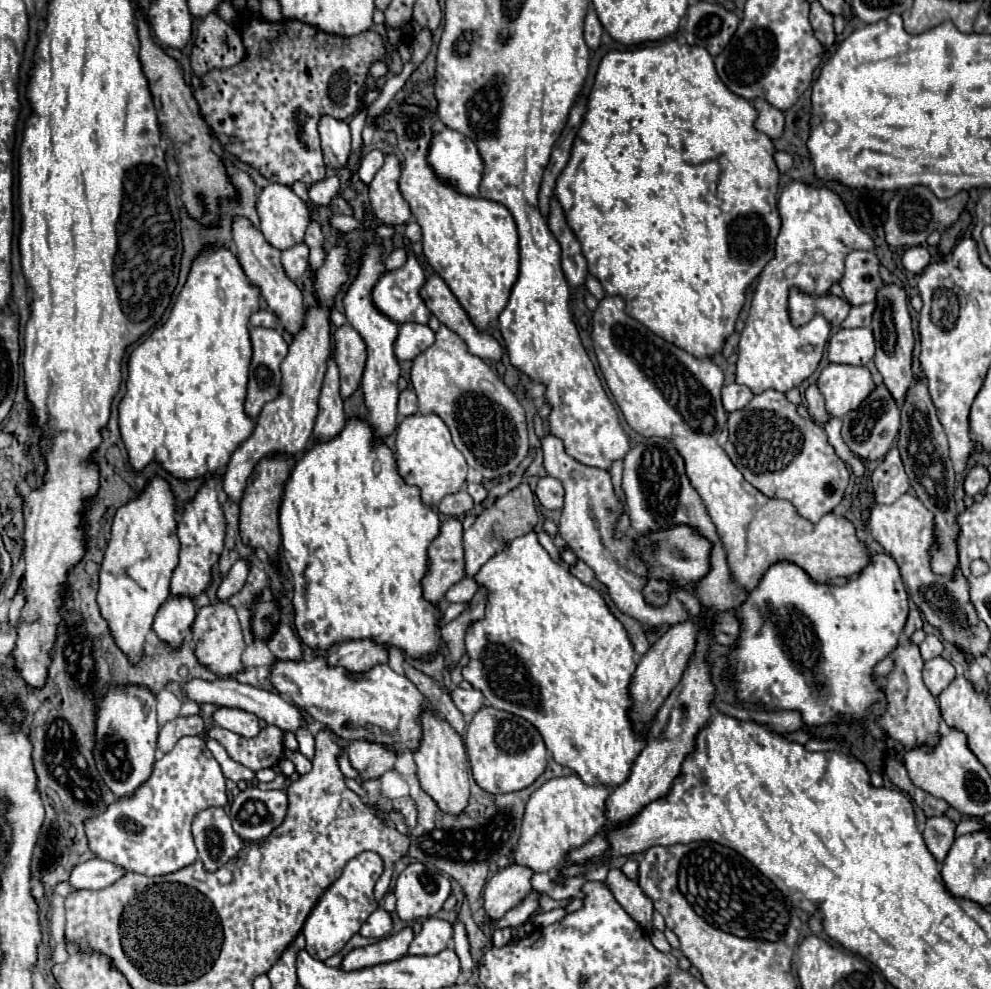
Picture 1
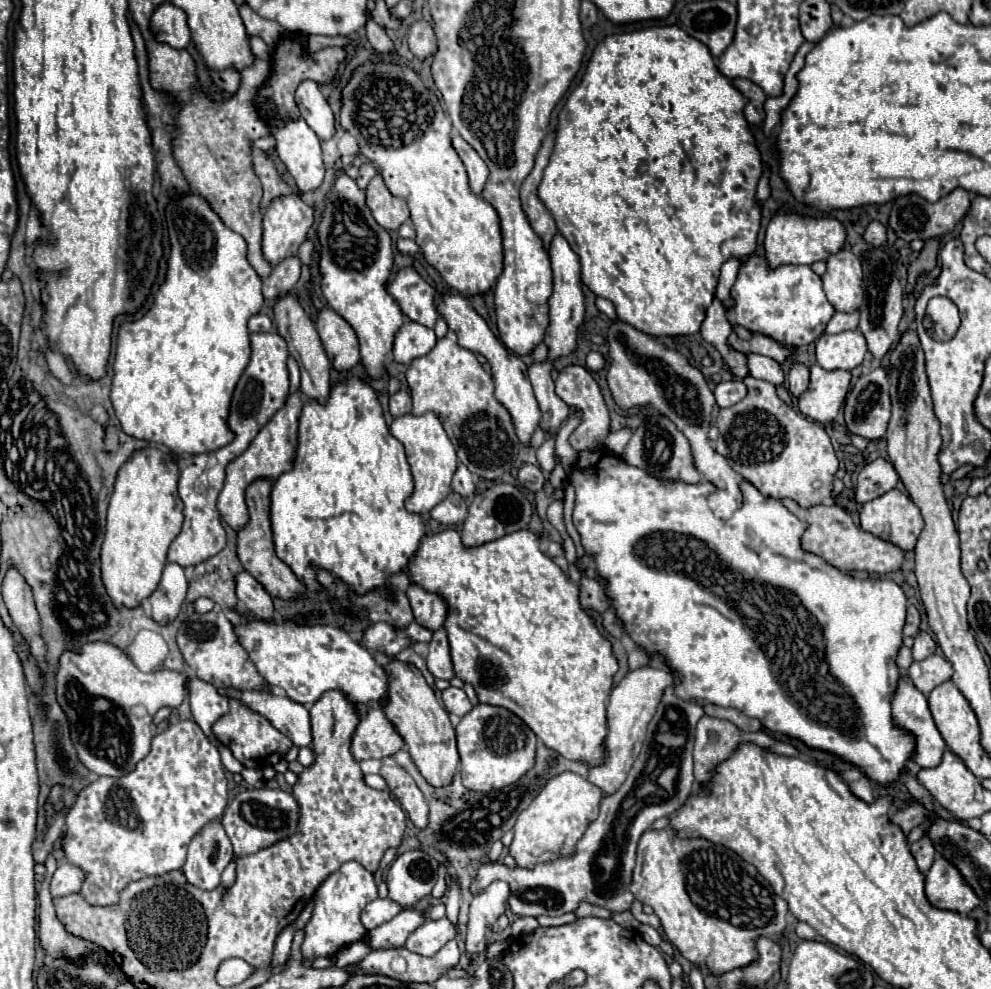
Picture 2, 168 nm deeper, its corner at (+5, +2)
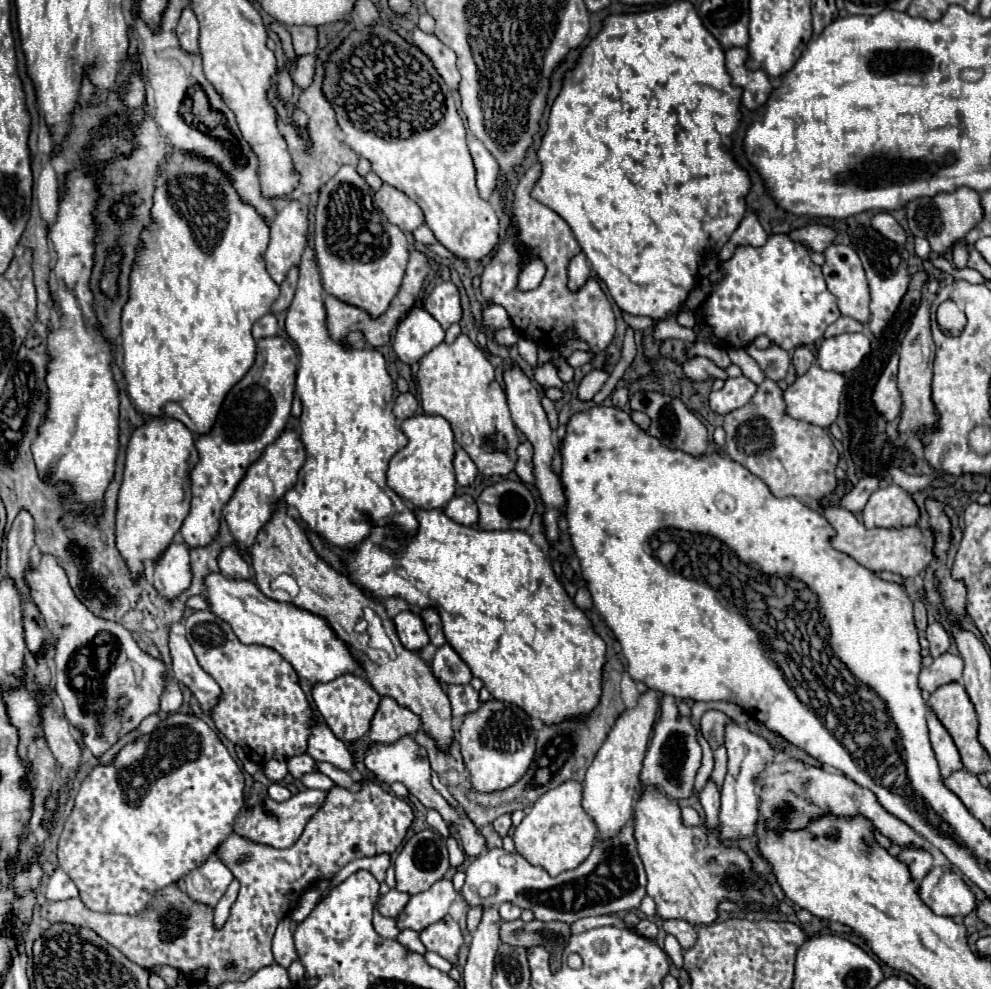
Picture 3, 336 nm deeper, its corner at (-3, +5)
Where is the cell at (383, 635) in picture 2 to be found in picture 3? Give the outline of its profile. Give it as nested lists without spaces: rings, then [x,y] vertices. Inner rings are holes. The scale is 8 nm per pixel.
[[[404,610],[404,612],[400,612],[400,614],[394,618],[394,624],[396,624],[396,628],[398,628],[398,638],[400,638],[400,642],[402,642],[408,650],[418,652],[418,650],[422,650],[422,648],[430,642],[420,614],[414,614],[414,612],[410,612],[410,610]]]

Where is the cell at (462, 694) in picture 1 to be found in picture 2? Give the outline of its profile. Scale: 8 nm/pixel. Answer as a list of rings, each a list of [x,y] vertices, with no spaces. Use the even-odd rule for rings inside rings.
[[[448,687],[442,691],[442,701],[446,705],[448,713],[456,713],[456,715],[466,715],[472,709],[470,699],[466,697],[466,693],[458,687]]]

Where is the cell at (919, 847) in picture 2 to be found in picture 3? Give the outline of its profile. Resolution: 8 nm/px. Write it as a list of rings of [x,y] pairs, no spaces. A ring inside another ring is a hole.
[[[906,848],[898,854],[898,860],[902,860],[908,870],[910,870],[910,878],[918,884],[922,882],[922,878],[928,874],[928,870],[932,868],[932,854],[926,848]]]

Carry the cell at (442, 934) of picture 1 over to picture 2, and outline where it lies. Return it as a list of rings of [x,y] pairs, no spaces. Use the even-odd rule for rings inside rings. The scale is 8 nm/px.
[[[444,917],[440,921],[428,921],[420,925],[406,941],[406,949],[418,955],[434,955],[438,953],[450,939],[456,937],[452,923]]]

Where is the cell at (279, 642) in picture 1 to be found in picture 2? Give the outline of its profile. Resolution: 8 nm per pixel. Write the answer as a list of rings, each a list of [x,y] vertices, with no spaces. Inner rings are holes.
[[[246,571],[236,577],[236,595],[246,605],[256,621],[272,621],[274,619],[274,605],[268,591]]]

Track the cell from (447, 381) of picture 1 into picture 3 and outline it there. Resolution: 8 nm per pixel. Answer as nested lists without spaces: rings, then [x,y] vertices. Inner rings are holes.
[[[464,334],[452,344],[440,344],[422,360],[416,374],[420,400],[426,414],[442,416],[450,422],[454,440],[466,450],[482,476],[506,476],[516,464],[516,426],[510,418],[506,394],[494,380],[494,368],[486,354]]]

